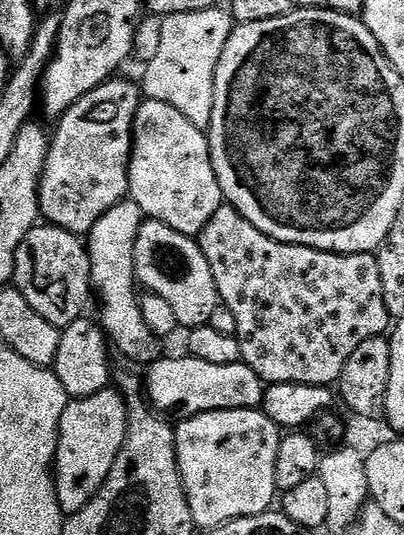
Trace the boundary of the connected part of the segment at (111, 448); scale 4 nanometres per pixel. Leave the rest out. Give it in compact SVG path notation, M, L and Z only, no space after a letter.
M106 388L95 392L95 396L70 401L59 424L55 459L57 499L62 515L79 513L97 495L99 488L113 471L127 431L129 408L126 399L116 389Z

